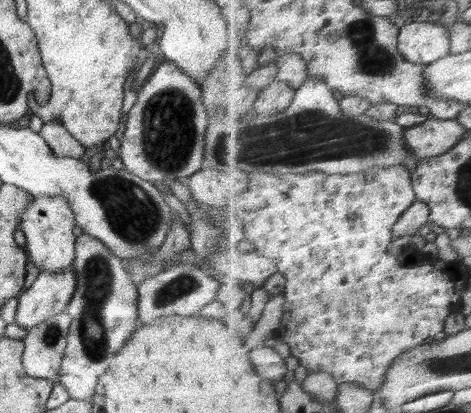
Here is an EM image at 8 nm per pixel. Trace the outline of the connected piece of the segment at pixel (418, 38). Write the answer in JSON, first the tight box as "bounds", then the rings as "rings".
{"bounds":[399,22,451,63],"rings":[[[414,22],[404,26],[399,37],[399,50],[411,63],[438,62],[451,54],[451,32],[439,22]]]}

